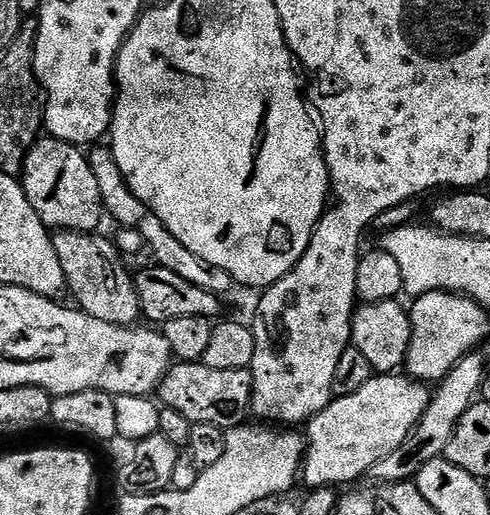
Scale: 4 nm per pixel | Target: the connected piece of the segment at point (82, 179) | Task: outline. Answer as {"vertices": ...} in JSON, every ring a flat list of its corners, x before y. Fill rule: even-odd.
{"vertices":[[39,138,25,157,21,182,29,205,47,228,88,233,100,230,99,222,105,219,101,189,97,189,90,158,80,148,60,139]]}

